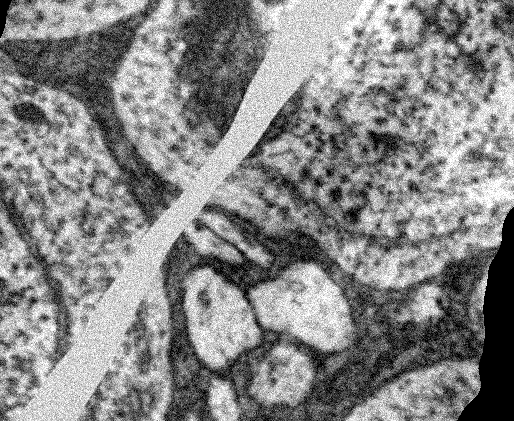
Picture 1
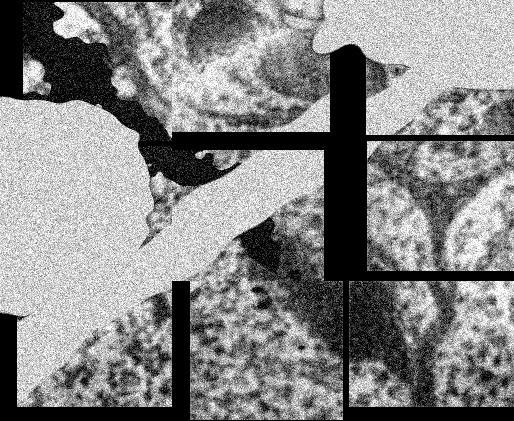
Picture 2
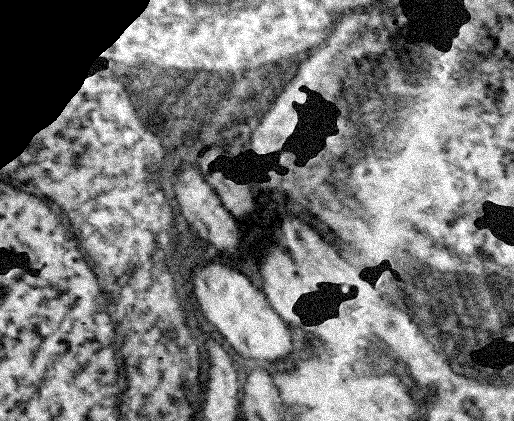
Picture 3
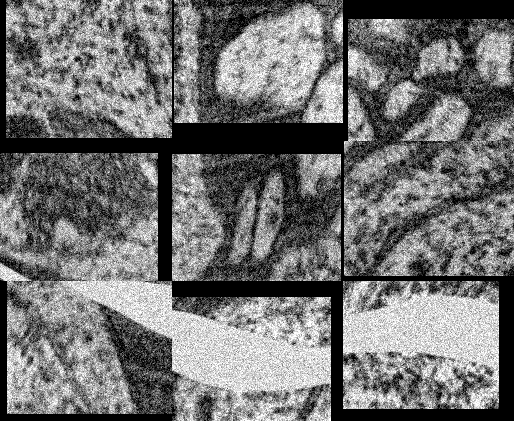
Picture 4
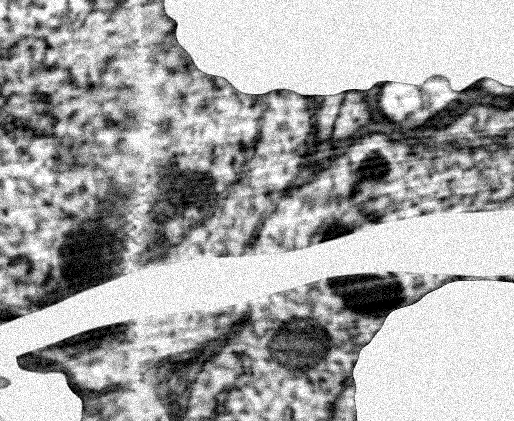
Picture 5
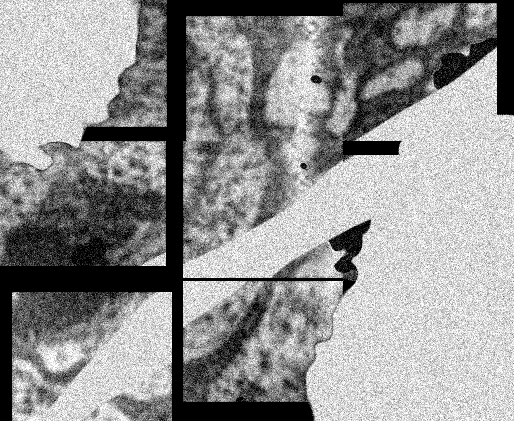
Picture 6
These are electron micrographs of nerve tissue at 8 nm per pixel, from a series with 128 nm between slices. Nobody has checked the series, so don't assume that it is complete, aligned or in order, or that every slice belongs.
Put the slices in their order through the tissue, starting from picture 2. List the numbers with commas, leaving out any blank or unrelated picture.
2, 5, 6, 1, 4, 3

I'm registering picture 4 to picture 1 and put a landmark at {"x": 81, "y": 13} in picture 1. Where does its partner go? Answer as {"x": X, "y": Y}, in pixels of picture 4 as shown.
{"x": 103, "y": 365}

